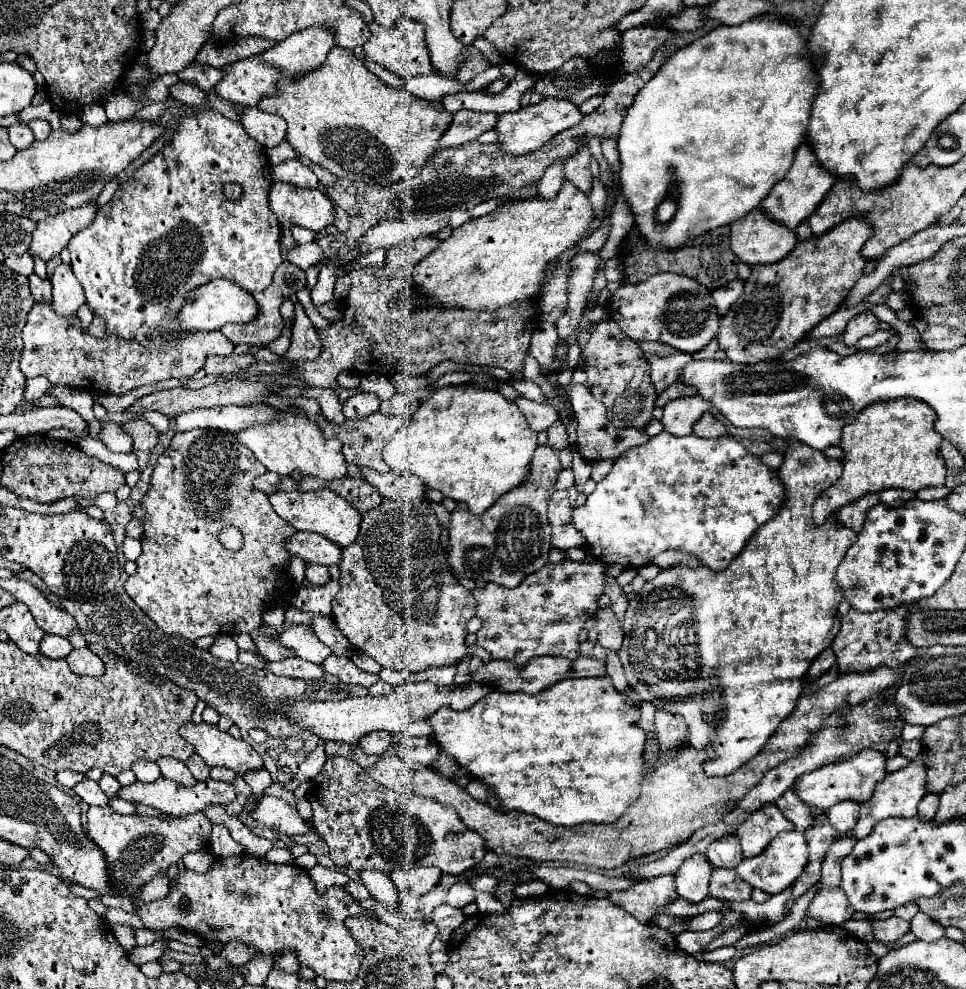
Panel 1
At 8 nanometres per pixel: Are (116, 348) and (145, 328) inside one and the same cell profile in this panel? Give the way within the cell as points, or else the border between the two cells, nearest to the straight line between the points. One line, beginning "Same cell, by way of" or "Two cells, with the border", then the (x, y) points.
Two cells, with the border (106, 334), (115, 334), (117, 337), (127, 341), (138, 341), (140, 343), (154, 342), (160, 346), (167, 346), (168, 344), (174, 344), (186, 332)

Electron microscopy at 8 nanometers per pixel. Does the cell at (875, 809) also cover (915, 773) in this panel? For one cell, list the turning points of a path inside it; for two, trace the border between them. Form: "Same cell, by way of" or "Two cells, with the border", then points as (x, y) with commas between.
Same cell, by way of (907, 775)

